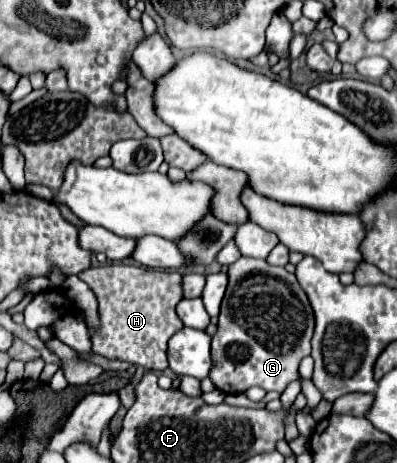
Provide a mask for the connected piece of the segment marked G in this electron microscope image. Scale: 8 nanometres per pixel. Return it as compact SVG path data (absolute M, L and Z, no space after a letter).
M241 256L229 266L229 286L221 302L219 330L211 342L211 380L225 394L239 394L251 386L283 392L299 372L299 362L311 352L313 308L295 274L265 260Z

